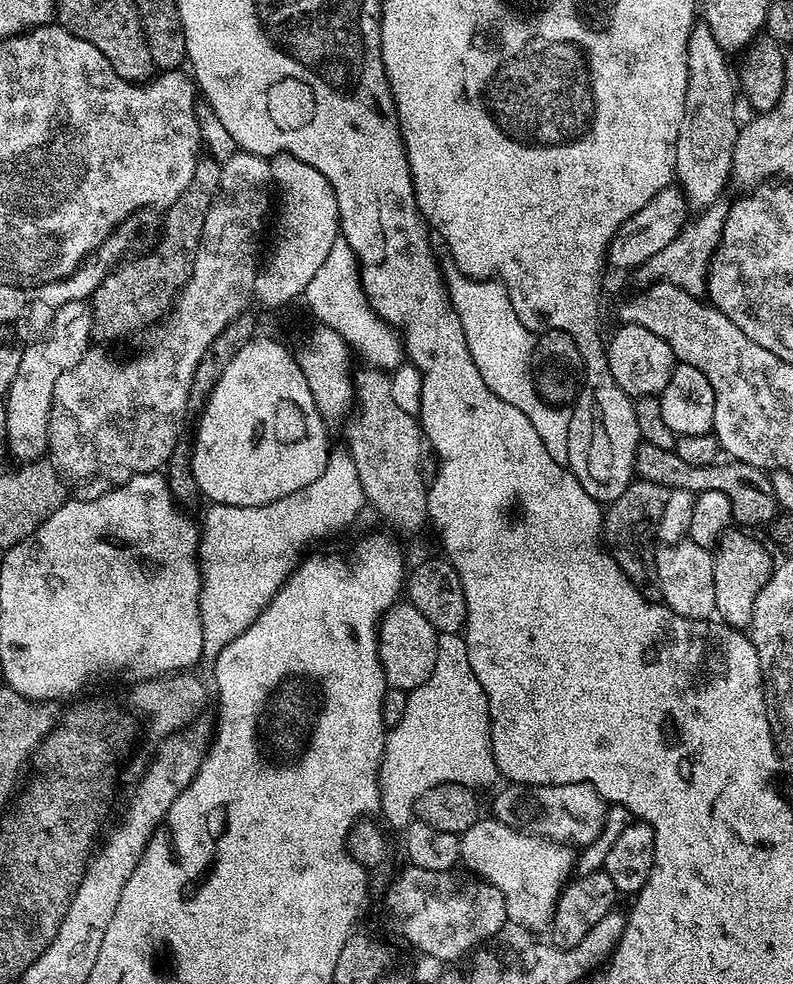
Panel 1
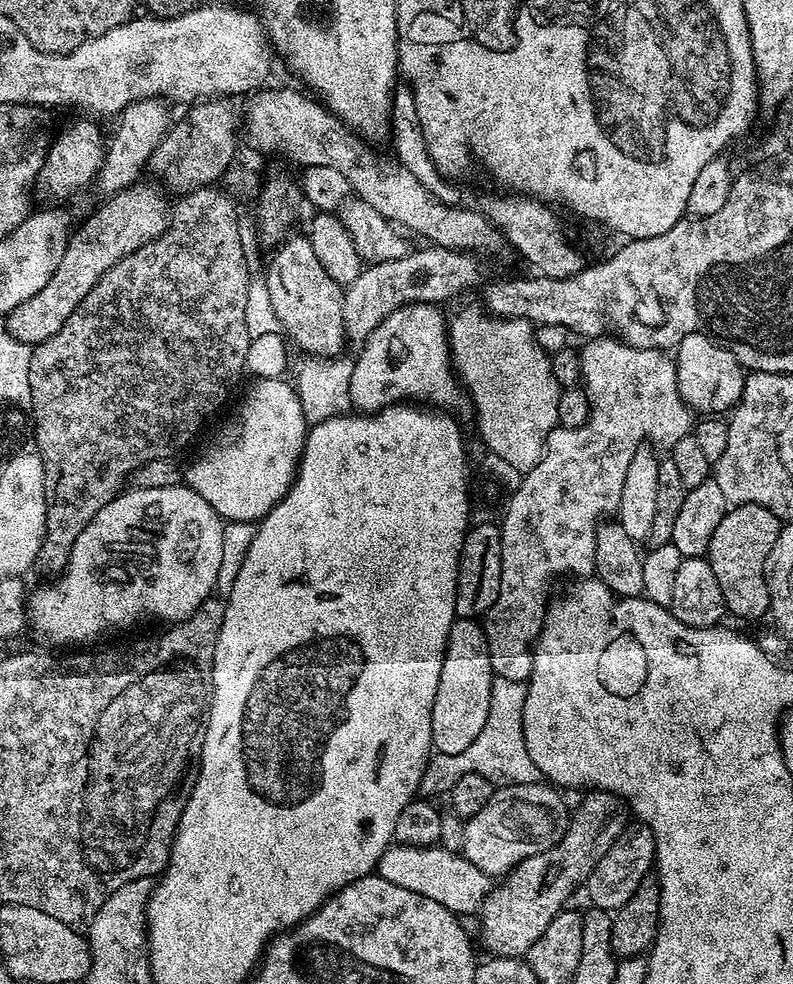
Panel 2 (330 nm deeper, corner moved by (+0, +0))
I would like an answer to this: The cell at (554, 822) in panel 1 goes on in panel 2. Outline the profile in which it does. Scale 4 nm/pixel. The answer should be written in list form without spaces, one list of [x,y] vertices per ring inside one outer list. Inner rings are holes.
[[[544,782],[497,787],[490,802],[478,814],[467,817],[462,855],[487,876],[500,878],[516,868],[518,862],[550,850],[566,834],[570,819],[569,805],[564,805],[559,794]]]

